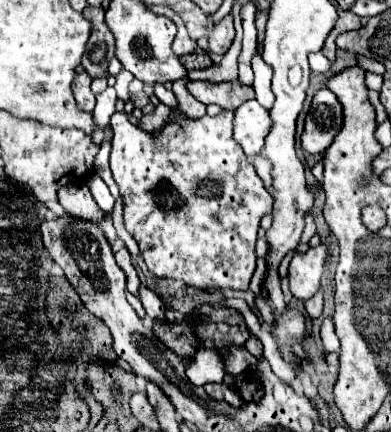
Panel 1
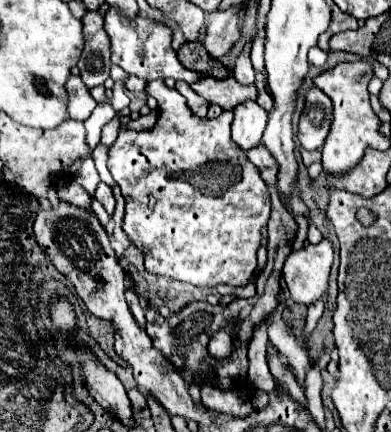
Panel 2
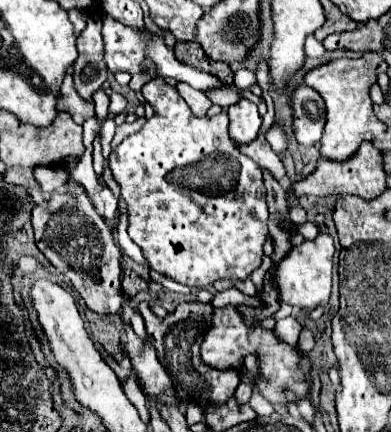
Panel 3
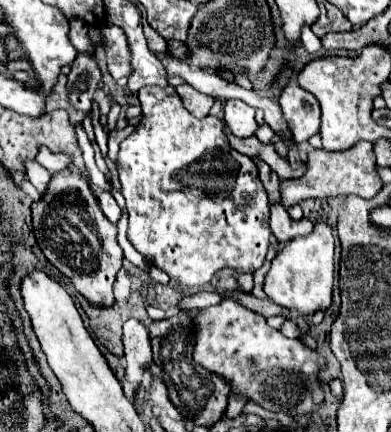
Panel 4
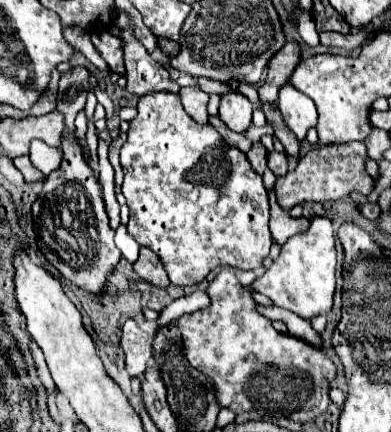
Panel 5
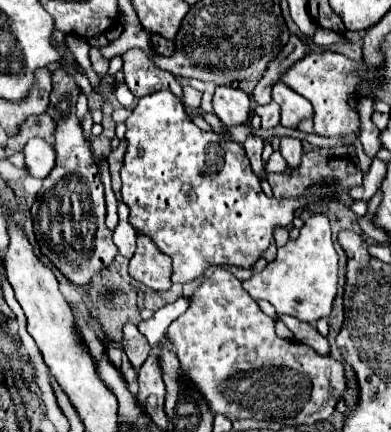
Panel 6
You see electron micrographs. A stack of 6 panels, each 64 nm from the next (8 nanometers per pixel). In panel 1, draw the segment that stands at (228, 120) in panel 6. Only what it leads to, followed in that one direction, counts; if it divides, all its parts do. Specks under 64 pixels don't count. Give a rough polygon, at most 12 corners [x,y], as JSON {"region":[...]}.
{"region":[[256,100],[236,108],[234,140],[248,158],[264,148],[272,118]]}

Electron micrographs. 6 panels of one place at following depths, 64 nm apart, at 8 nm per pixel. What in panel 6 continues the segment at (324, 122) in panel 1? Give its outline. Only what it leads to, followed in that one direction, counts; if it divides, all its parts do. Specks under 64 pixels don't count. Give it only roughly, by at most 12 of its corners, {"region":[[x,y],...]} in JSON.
{"region":[[284,82],[272,98],[282,108],[282,126],[296,130],[312,118],[312,104]]}

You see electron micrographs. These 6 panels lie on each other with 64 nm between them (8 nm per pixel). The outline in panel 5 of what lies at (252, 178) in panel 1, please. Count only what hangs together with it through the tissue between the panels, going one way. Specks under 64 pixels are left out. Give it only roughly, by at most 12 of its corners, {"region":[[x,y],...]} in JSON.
{"region":[[174,92],[120,150],[128,234],[172,284],[268,256],[268,192]]}

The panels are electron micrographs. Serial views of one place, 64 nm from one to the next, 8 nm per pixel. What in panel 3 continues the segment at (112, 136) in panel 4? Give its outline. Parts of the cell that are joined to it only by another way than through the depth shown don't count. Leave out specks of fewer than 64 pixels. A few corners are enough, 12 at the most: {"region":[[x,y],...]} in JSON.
{"region":[[138,118],[132,124],[120,124],[112,140],[112,148],[124,140],[124,136],[138,132],[146,118]]}

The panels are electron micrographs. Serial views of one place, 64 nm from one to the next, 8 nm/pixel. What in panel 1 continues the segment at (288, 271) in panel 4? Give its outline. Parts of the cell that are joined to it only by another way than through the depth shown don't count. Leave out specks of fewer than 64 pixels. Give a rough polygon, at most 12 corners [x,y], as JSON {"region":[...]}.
{"region":[[326,246],[294,254],[290,292],[308,300],[320,290]]}

